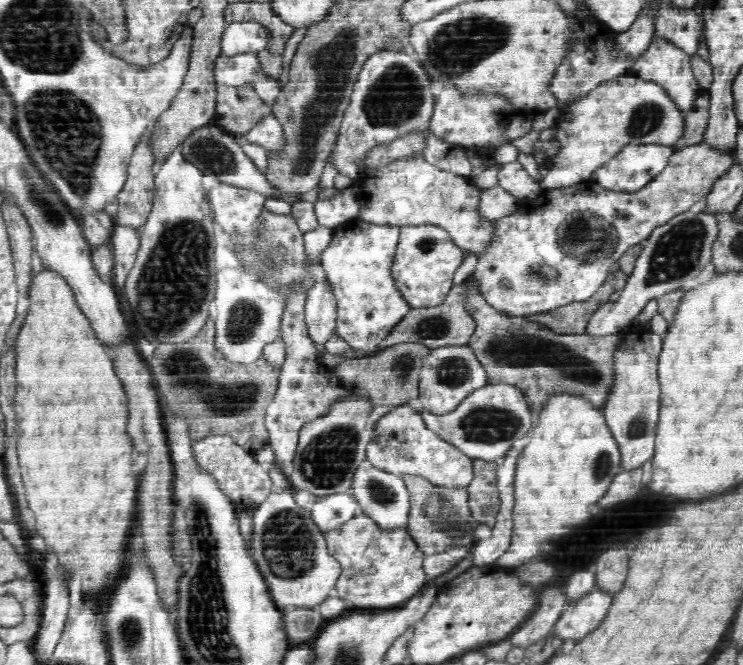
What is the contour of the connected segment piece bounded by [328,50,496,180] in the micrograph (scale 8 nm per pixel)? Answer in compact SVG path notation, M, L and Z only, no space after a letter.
M382 50L370 55L354 82L350 102L343 114L328 162L342 176L355 180L370 149L394 142L397 138L416 136L422 139L422 153L434 166L441 167L441 170L471 177L473 166L469 158L472 153L476 153L486 167L492 165L496 152L494 147L489 147L484 156L480 148L454 144L434 134L431 122L434 102L432 80L414 54Z

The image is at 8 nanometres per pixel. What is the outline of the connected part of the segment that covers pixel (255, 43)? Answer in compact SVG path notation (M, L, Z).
M239 22L226 25L220 40L221 55L233 57L236 55L258 53L265 50L267 35L262 27L252 22Z

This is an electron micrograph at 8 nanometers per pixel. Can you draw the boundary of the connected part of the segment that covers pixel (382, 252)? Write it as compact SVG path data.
M358 216L330 229L332 229L332 238L328 246L322 250L320 261L325 266L330 288L336 299L335 332L344 338L349 346L371 350L386 338L386 334L390 334L392 327L402 320L410 307L402 300L400 293L394 288L394 281L390 278L390 262L398 242L398 227L366 222Z

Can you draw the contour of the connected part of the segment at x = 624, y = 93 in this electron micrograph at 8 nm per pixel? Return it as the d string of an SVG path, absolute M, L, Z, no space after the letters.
M629 73L616 77L614 80L603 82L592 90L588 96L564 105L560 109L554 125L554 139L558 140L560 149L554 156L547 155L544 159L547 173L540 180L539 186L543 189L562 187L569 190L577 187L582 182L593 180L593 174L601 166L608 165L628 145L662 144L670 147L682 134L682 118L683 112L676 109L674 103L666 95L666 91L655 82L638 78Z

